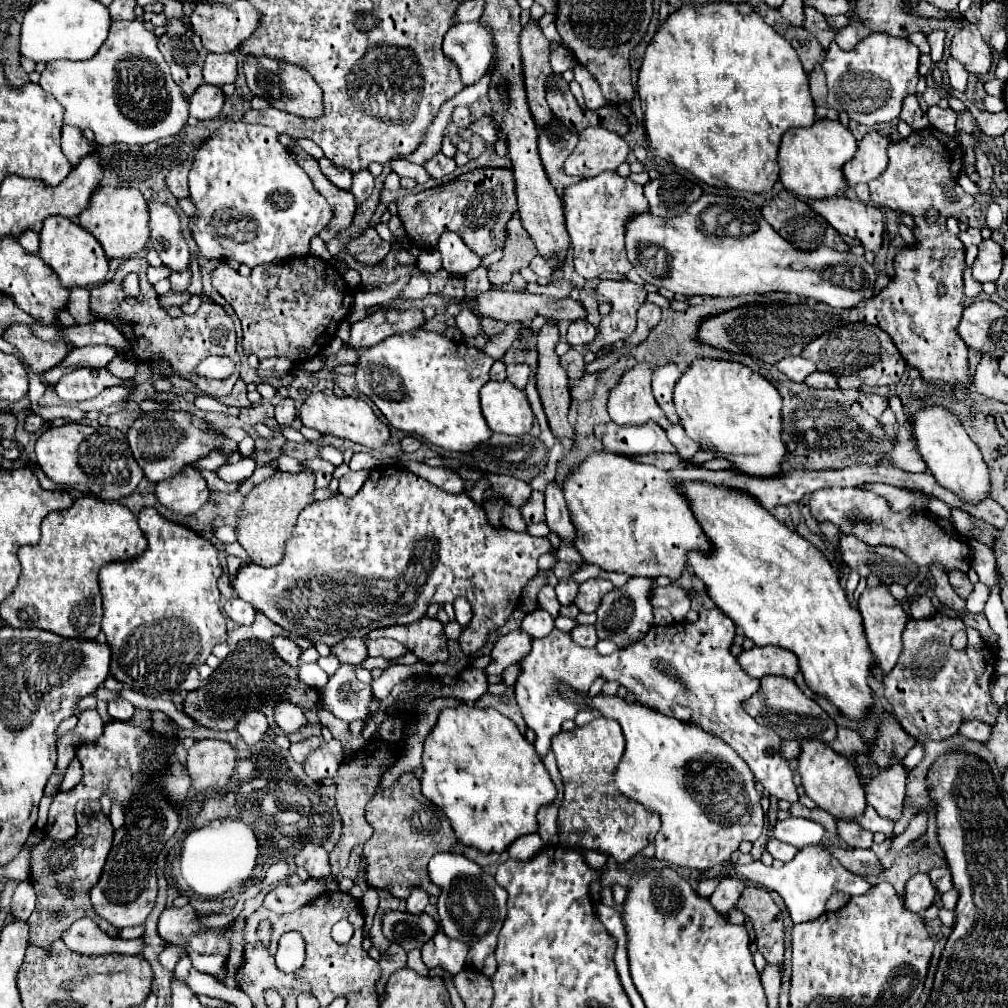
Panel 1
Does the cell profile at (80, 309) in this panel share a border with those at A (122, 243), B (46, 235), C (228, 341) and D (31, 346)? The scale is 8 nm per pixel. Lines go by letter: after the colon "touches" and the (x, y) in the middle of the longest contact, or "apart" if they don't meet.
A: apart
B: touches (81, 287)
C: touches (90, 305)
D: apart

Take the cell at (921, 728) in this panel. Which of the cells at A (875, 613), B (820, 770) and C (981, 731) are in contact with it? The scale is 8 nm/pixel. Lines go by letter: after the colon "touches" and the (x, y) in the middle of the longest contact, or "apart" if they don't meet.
A: touches (901, 648)
B: apart
C: touches (974, 719)

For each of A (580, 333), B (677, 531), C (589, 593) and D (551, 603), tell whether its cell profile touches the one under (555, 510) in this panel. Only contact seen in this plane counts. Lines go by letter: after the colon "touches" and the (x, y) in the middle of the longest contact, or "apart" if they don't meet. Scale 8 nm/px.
A: apart
B: touches (569, 515)
C: apart
D: apart

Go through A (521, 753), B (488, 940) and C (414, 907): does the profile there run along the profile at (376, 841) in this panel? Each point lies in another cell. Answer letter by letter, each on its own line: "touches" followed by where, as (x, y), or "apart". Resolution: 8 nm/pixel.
A: touches (450, 823)
B: touches (455, 853)
C: touches (412, 891)

